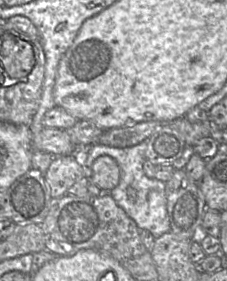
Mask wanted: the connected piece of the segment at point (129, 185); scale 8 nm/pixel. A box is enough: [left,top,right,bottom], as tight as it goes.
[77,139,171,239]

